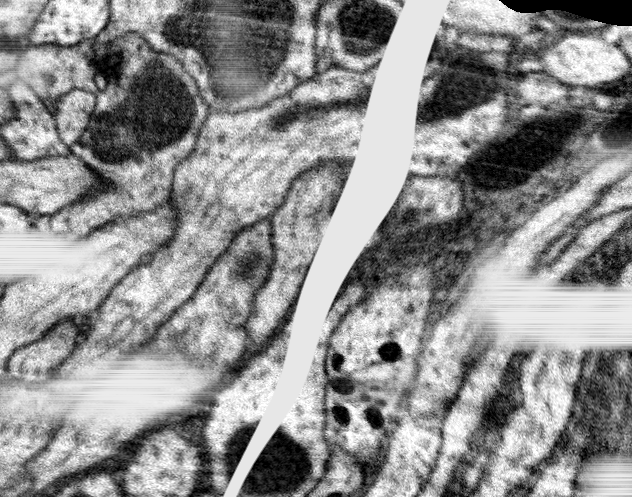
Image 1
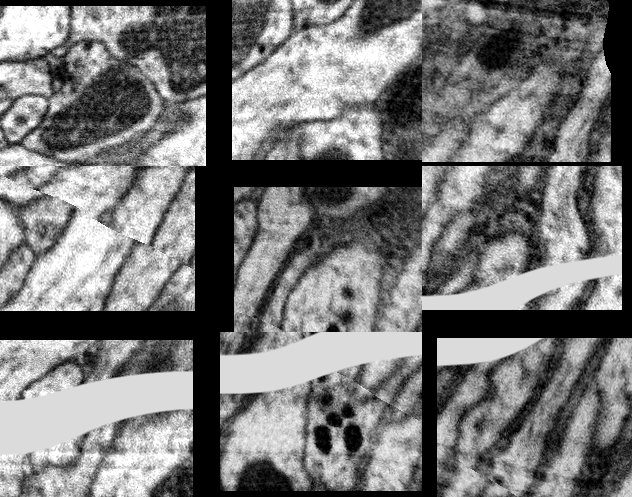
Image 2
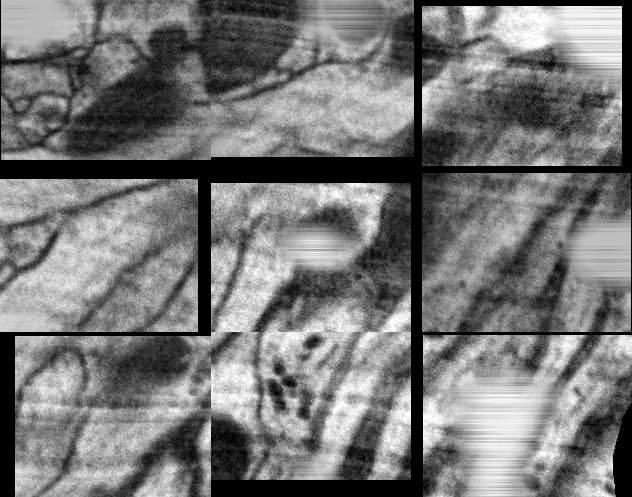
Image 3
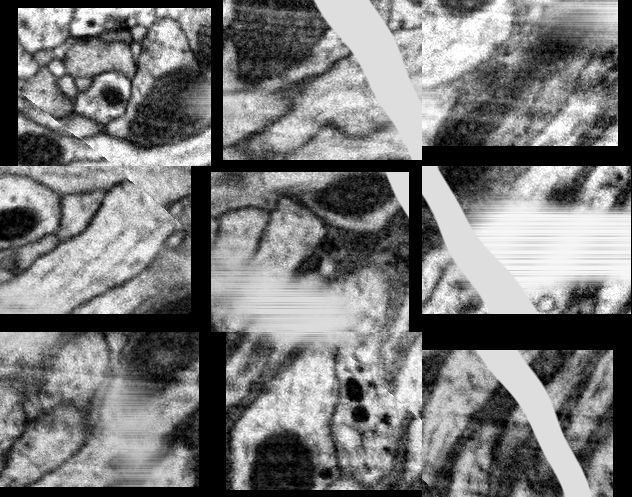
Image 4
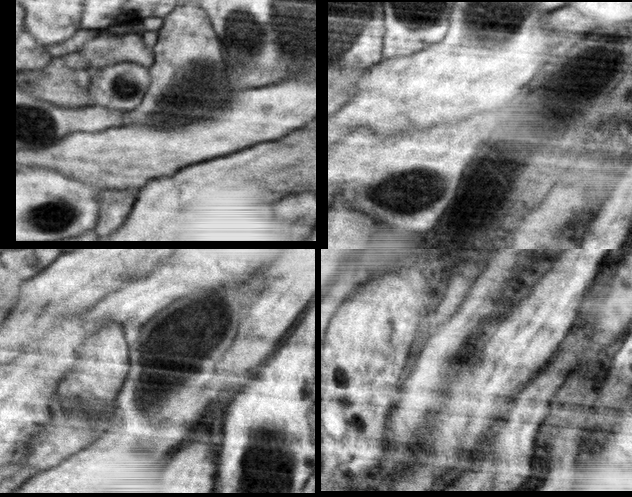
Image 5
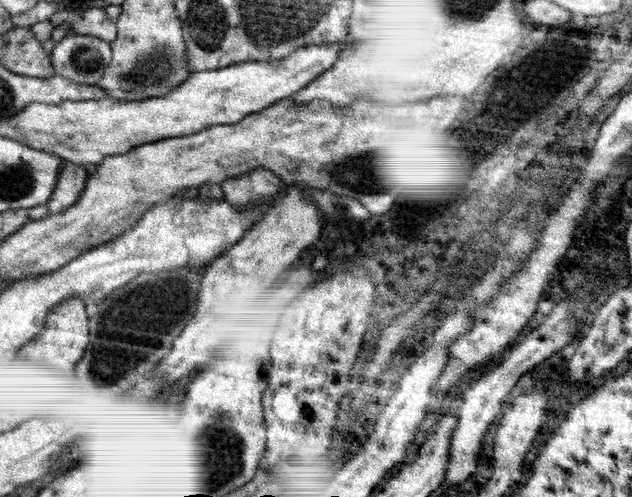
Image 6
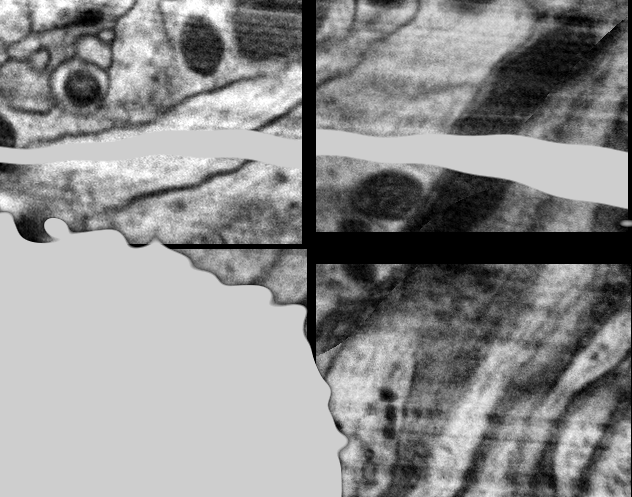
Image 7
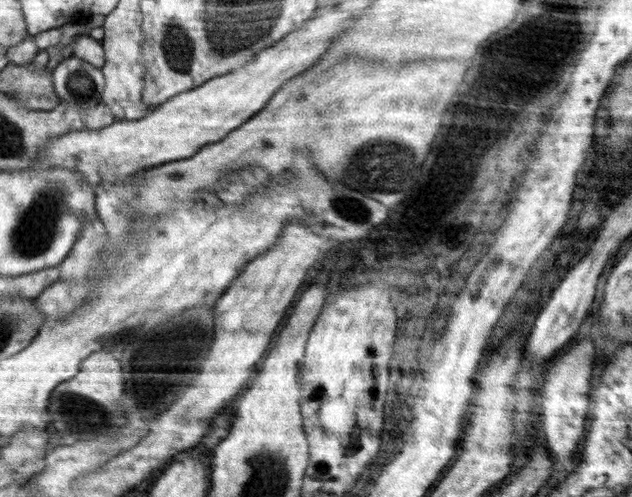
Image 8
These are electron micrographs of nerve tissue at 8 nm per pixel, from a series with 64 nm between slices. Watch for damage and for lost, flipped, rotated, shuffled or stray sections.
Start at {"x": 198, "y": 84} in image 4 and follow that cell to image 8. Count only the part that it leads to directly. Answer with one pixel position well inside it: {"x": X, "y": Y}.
{"x": 122, "y": 39}

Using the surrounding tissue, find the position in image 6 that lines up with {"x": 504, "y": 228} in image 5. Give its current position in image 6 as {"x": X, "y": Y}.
{"x": 460, "y": 215}

